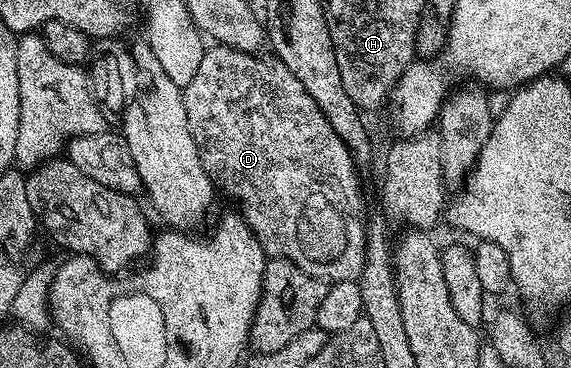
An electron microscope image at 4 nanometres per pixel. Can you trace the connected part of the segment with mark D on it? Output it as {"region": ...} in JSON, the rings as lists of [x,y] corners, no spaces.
{"region":[[[214,43],[207,48],[204,59],[200,59],[200,67],[196,67],[196,75],[193,77],[192,83],[188,83],[182,89],[184,111],[188,111],[188,131],[192,131],[192,139],[198,148],[200,163],[215,186],[221,192],[223,189],[232,200],[238,201],[239,207],[237,206],[237,208],[240,210],[241,217],[248,223],[248,227],[254,232],[254,238],[261,243],[262,248],[270,257],[288,259],[292,263],[296,263],[296,267],[300,267],[300,271],[313,277],[319,277],[320,280],[327,283],[357,281],[364,267],[368,212],[366,213],[366,205],[362,202],[362,185],[358,182],[357,167],[359,168],[359,166],[356,164],[356,158],[350,148],[342,142],[340,135],[336,135],[336,131],[332,129],[332,123],[328,121],[324,111],[320,111],[320,107],[316,105],[316,99],[312,99],[312,95],[308,95],[308,91],[304,91],[304,83],[300,83],[300,79],[296,79],[296,75],[292,75],[292,71],[288,71],[285,63],[267,57],[266,55],[236,51],[227,45]]]}

